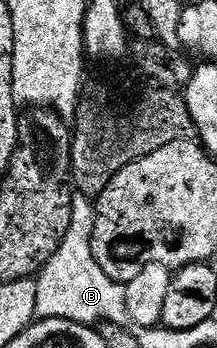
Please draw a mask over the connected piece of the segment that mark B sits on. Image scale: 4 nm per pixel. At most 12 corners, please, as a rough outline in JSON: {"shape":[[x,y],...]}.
{"shape":[[88,198],[36,275],[37,318],[130,325],[125,286],[95,260]]}

